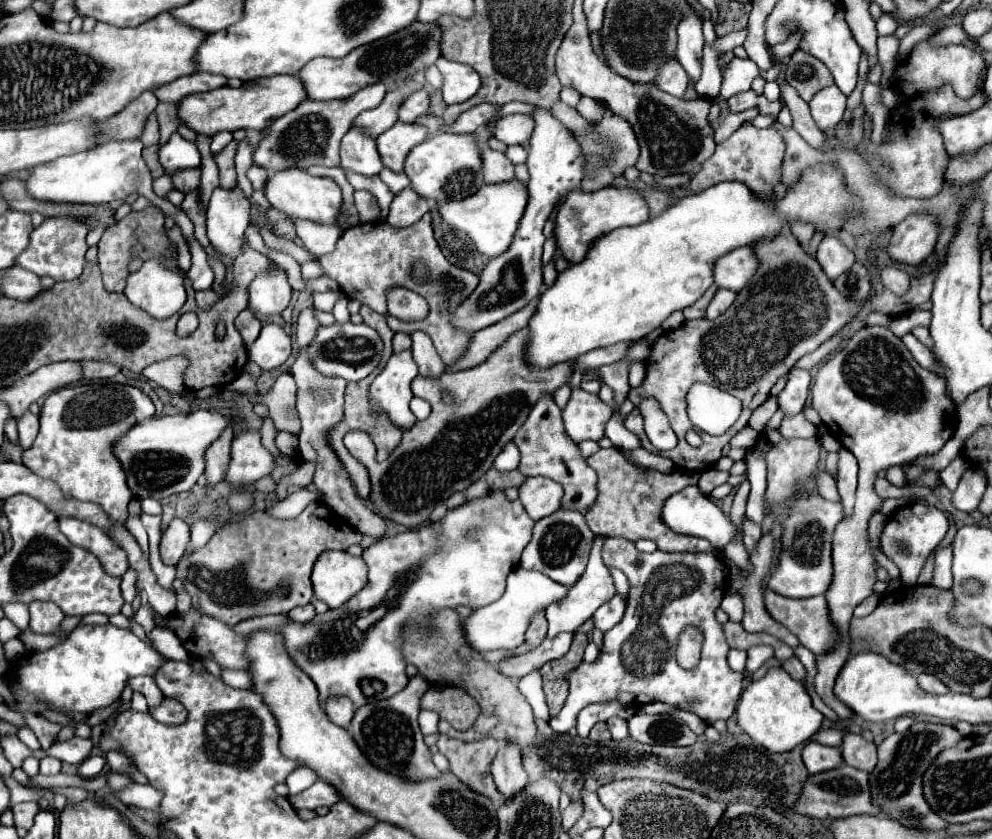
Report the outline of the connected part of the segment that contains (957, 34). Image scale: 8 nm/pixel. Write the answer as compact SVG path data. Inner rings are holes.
M951 25L951 27L945 27L941 31L937 31L931 39L933 45L957 45L957 43L963 43L967 39L967 33L963 31L961 25Z

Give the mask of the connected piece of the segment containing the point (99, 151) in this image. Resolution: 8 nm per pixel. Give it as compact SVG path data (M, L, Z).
M109 141L91 151L81 151L75 155L65 155L49 163L41 163L33 167L31 177L25 181L29 195L41 201L53 203L109 203L109 201L125 201L131 195L145 195L153 201L165 215L171 215L175 223L181 227L183 235L193 239L193 223L191 219L169 201L157 197L151 187L151 173L141 157L143 143L135 141Z

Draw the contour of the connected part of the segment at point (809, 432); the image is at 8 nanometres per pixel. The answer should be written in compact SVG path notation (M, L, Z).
M803 413L801 415L795 415L793 419L783 419L781 427L779 427L779 433L785 437L785 439L795 439L795 437L803 437L803 439L809 439L809 437L817 437L817 427L811 425Z

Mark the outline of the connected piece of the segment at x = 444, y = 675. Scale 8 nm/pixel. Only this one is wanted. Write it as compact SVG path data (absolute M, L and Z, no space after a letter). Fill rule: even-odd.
M443 609L433 617L433 623L437 627L433 635L425 635L415 625L407 629L405 645L403 645L405 659L419 669L421 677L427 683L443 683L443 685L461 687L481 707L481 713L469 731L455 731L447 721L439 721L439 733L445 733L463 741L475 741L489 735L489 737L495 737L497 741L517 741L521 749L527 751L531 747L531 741L535 739L535 721L533 721L533 711L529 703L523 699L523 695L517 689L517 683L501 675L495 669L495 665L485 661L481 653L477 653L475 649L467 645L463 621L459 619L457 611Z

